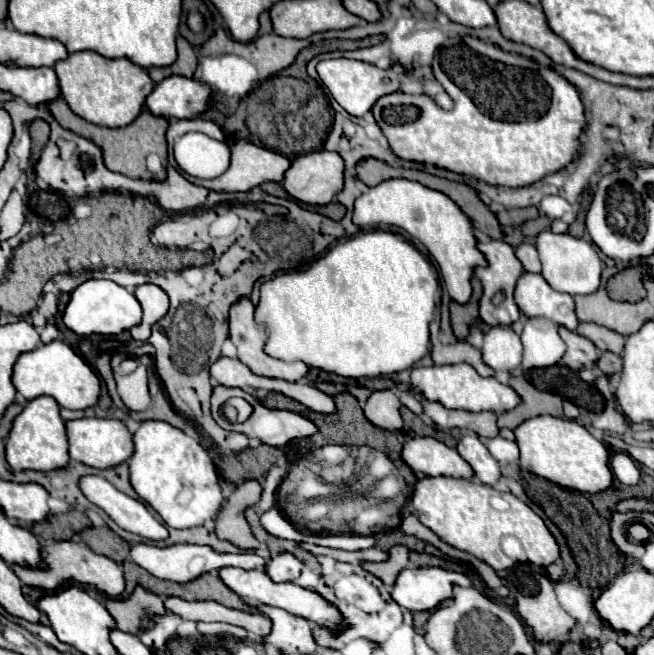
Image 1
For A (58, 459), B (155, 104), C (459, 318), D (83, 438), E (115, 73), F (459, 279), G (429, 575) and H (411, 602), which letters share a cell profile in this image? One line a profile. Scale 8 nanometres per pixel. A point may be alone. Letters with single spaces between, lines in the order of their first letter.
A
B
C
D
E
F
G H

